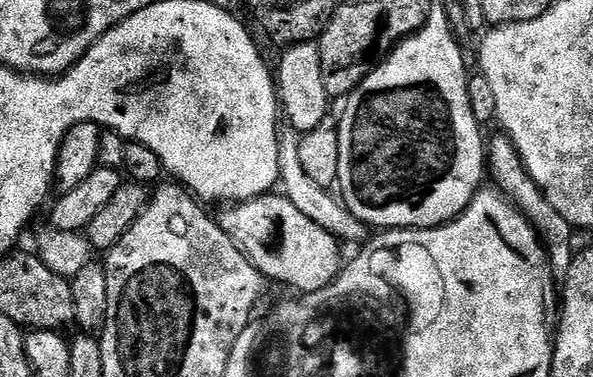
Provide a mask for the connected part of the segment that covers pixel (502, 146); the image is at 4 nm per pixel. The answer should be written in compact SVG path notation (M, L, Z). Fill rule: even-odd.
M506 136L499 137L493 142L491 139L486 150L486 170L490 175L490 182L492 178L491 185L528 217L530 224L540 235L547 249L548 260L552 263L553 271L557 275L563 276L567 274L574 257L574 249L572 250L574 227L566 220L562 220L562 216L558 216L558 212L554 212L554 208L548 203L544 193L536 187L534 180L526 172L511 140Z

